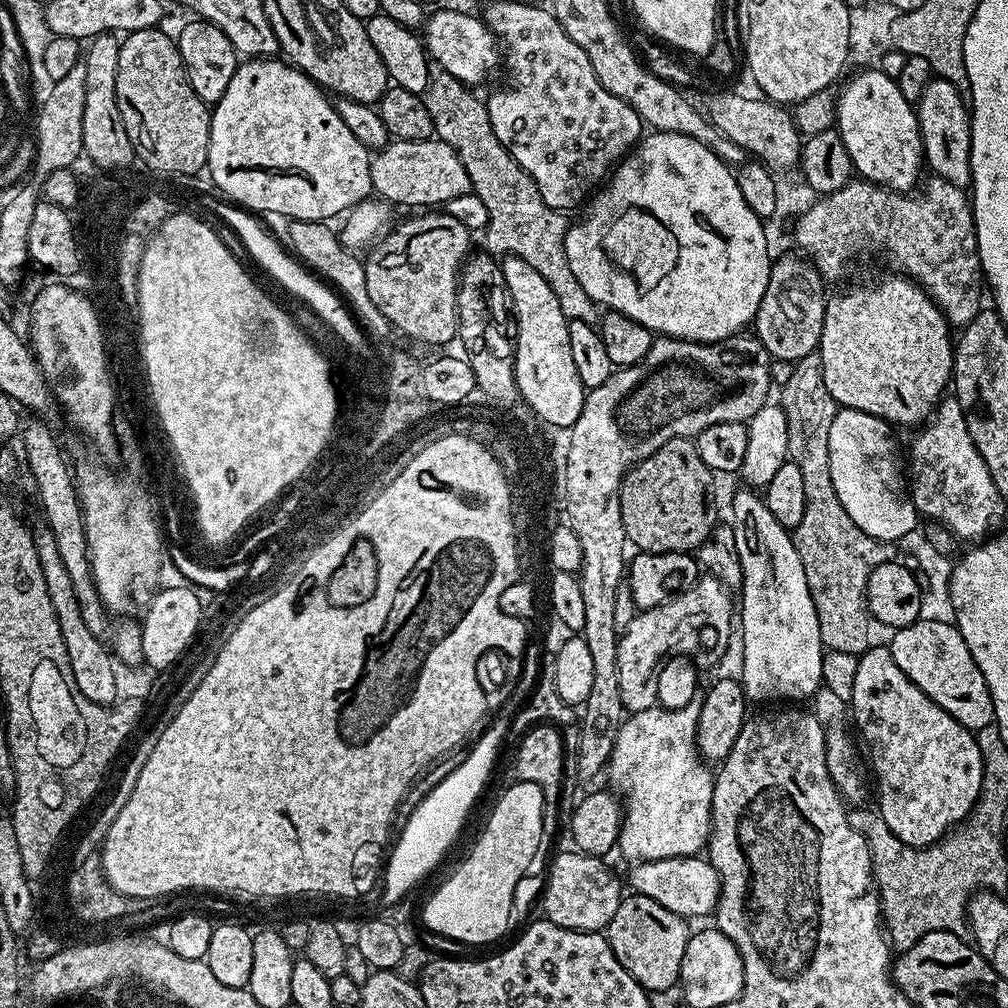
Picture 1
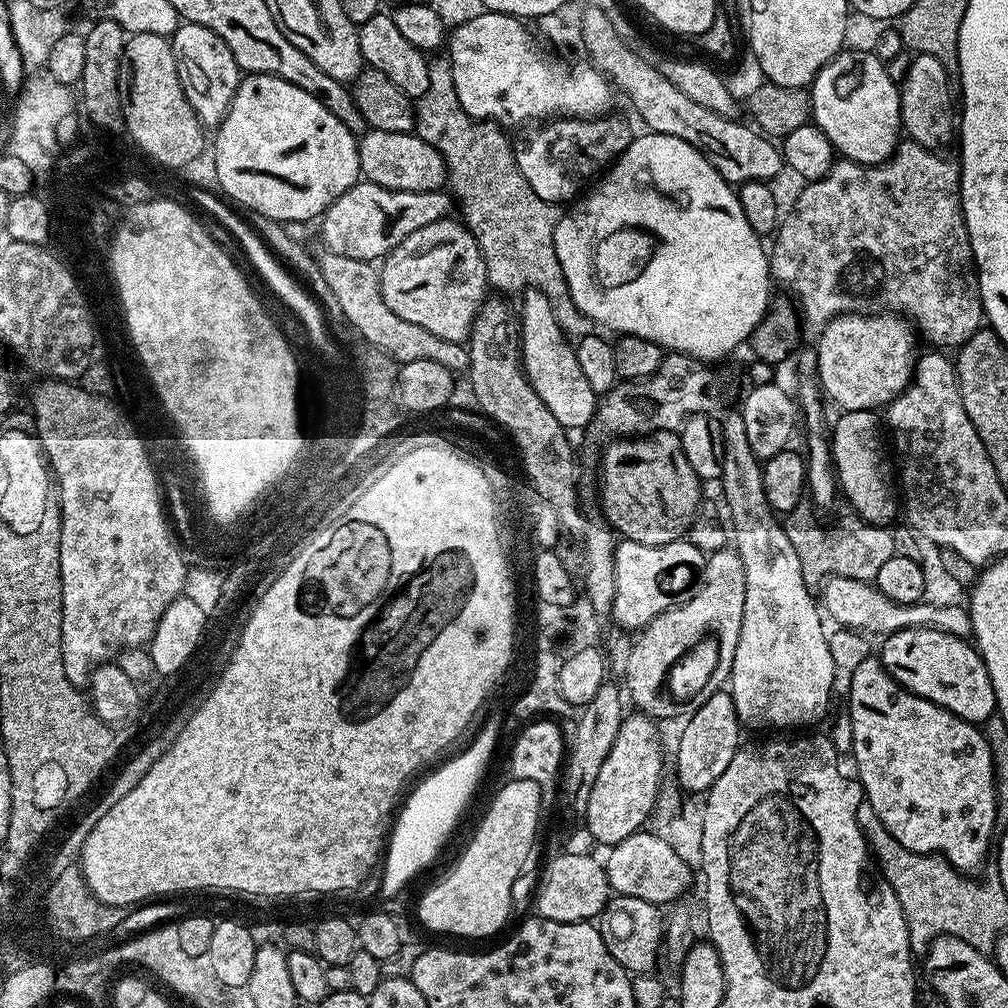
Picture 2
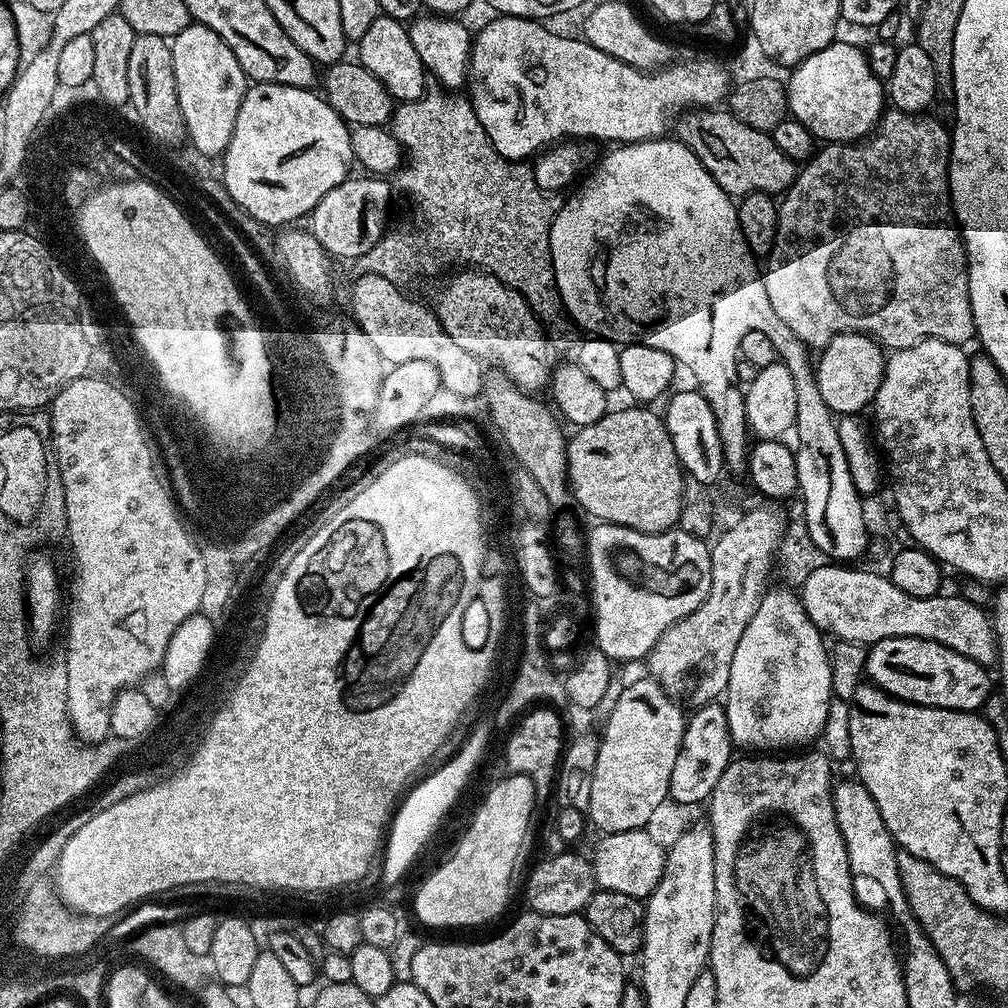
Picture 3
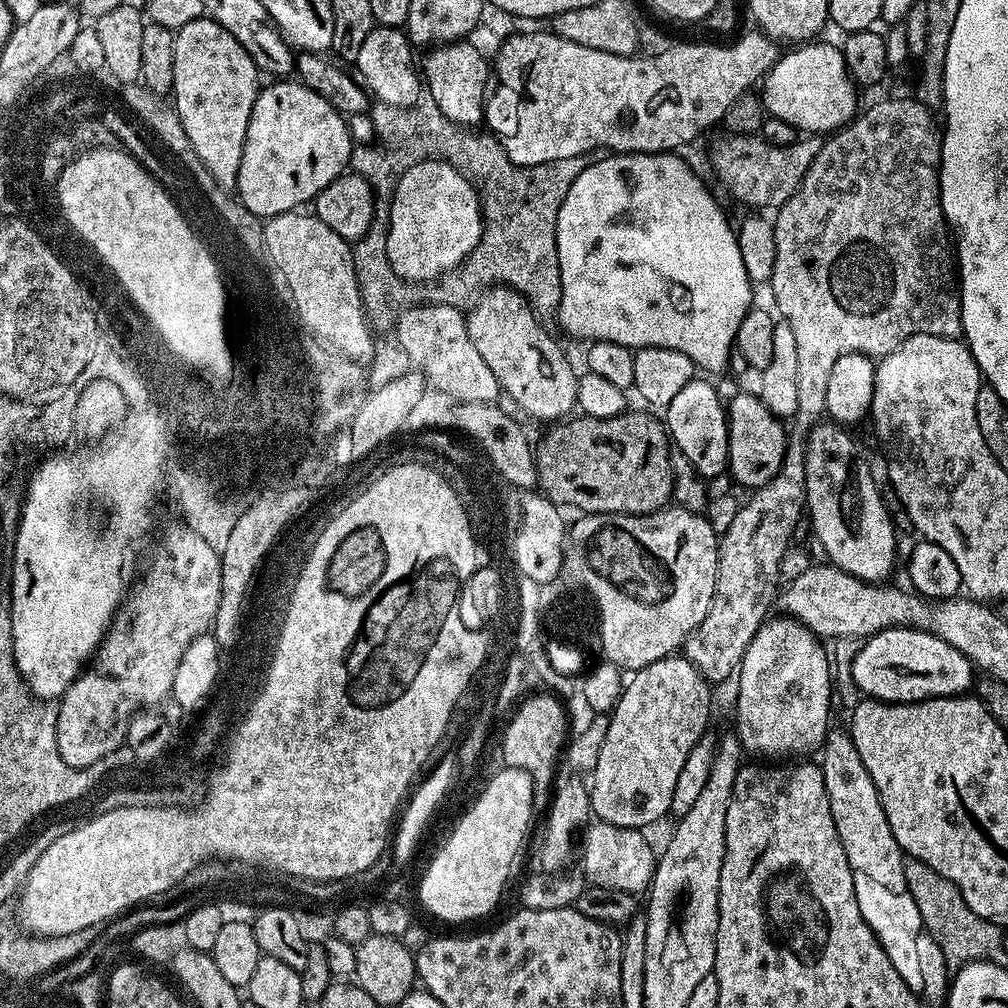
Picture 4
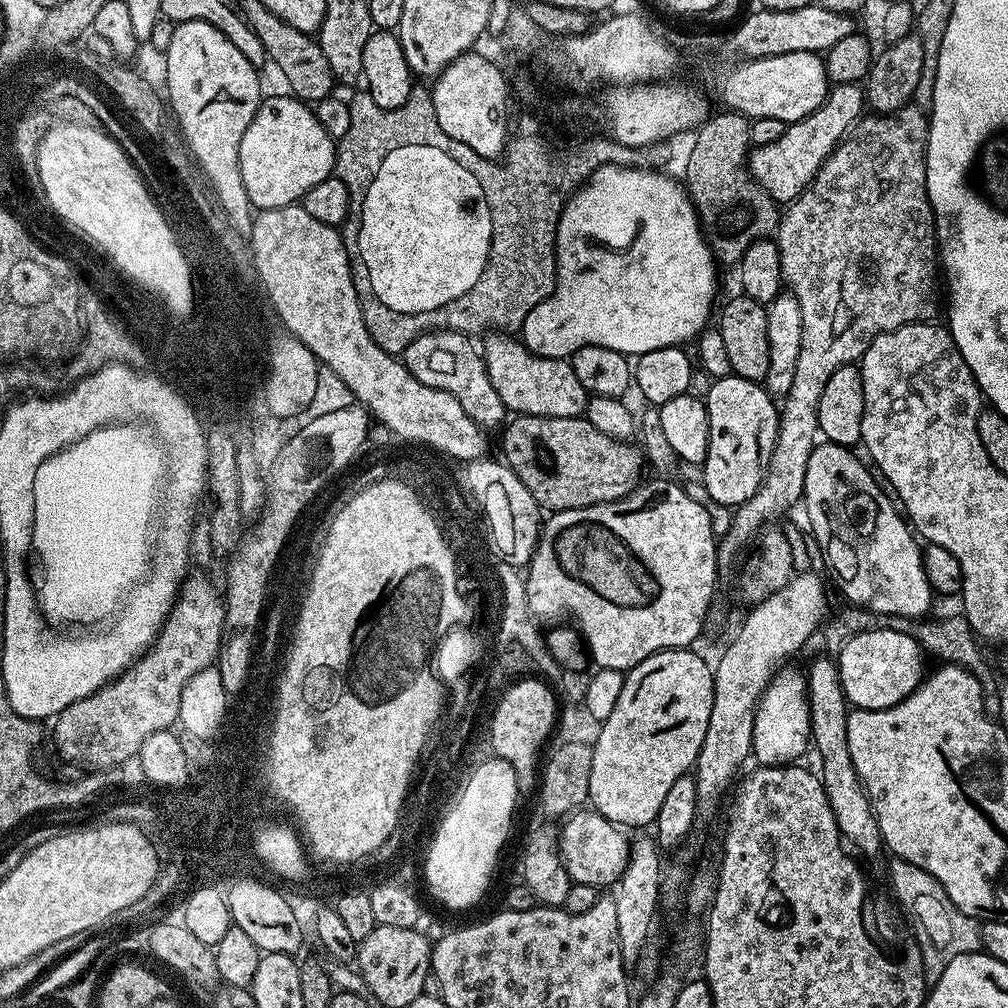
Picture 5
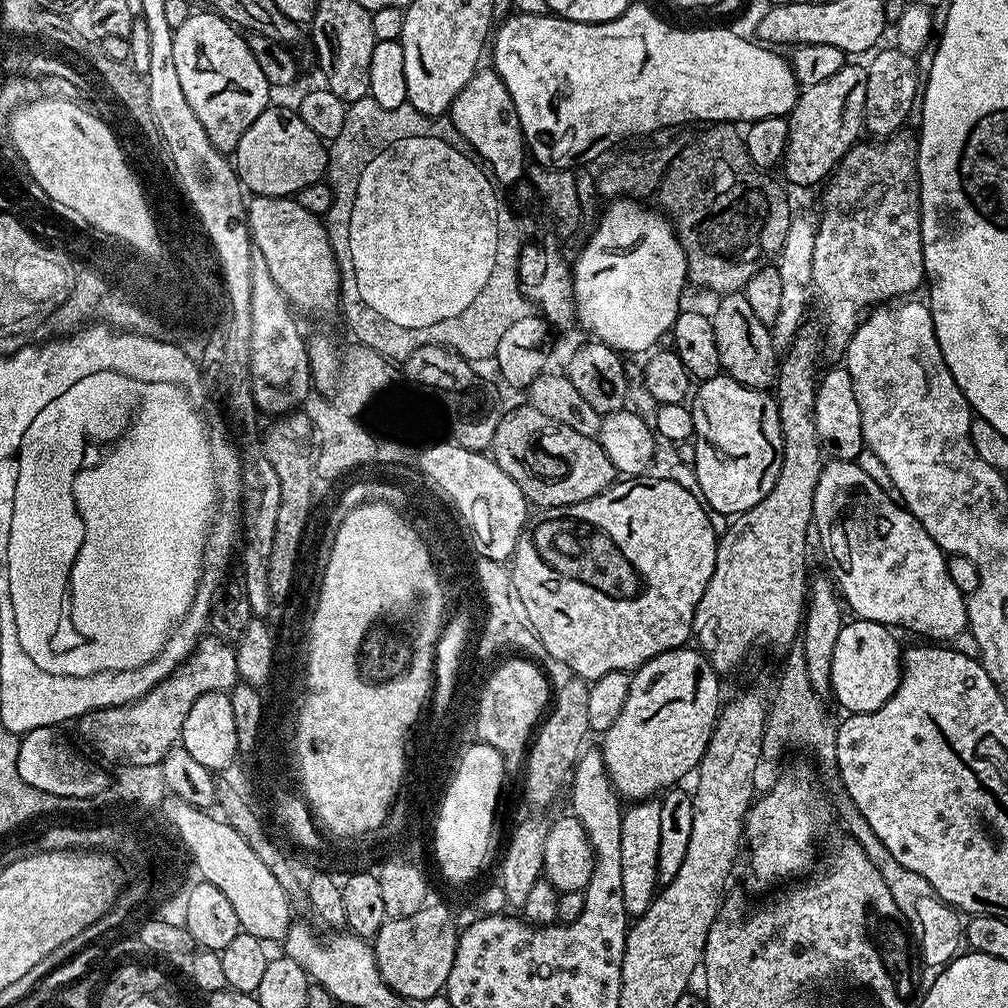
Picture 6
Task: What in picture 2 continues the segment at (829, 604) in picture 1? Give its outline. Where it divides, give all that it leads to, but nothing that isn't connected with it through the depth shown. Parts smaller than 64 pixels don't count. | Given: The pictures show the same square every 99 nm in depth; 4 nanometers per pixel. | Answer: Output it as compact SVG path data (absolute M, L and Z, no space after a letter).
M801 502L790 513L793 528L792 536L790 532L790 543L798 557L799 564L802 566L804 581L808 588L819 589L830 576L875 581L878 569L884 563L890 562L890 558L896 555L891 527L870 524L856 514L849 514L850 516L844 516L837 522L836 528L827 532L816 521L812 510L814 508L811 503Z

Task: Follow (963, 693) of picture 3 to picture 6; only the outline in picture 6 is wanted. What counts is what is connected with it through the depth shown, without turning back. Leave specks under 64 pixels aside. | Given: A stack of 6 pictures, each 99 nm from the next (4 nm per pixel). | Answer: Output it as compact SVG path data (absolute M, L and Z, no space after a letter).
M852 618L843 625L834 645L830 678L831 695L848 714L873 712L896 693L902 671L902 647L895 640L893 629L873 620Z

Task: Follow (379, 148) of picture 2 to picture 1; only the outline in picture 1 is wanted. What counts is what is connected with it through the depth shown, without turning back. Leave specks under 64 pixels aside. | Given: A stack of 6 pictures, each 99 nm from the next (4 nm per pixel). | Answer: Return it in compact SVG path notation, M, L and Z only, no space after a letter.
M393 139L371 157L373 191L394 206L436 208L446 206L451 198L472 191L472 183L457 152L444 140Z

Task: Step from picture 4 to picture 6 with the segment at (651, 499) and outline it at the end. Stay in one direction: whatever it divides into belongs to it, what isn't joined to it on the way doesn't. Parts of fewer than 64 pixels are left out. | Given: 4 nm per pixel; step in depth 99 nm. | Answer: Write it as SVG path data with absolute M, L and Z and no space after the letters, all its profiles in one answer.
M531 406L509 407L505 411L498 422L498 430L494 430L490 455L499 468L514 478L529 505L540 510L586 502L586 498L606 491L618 476L597 437L578 434L578 430L554 422L550 414L542 414L542 410Z

